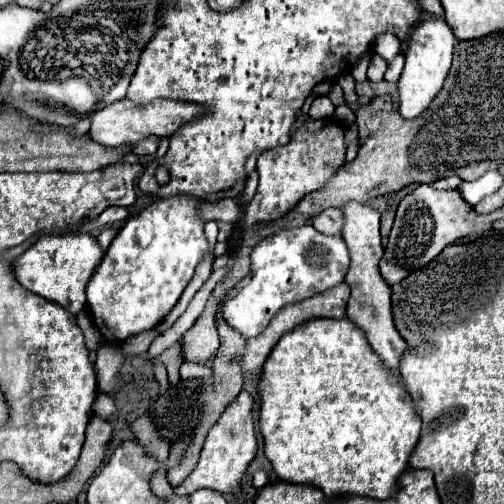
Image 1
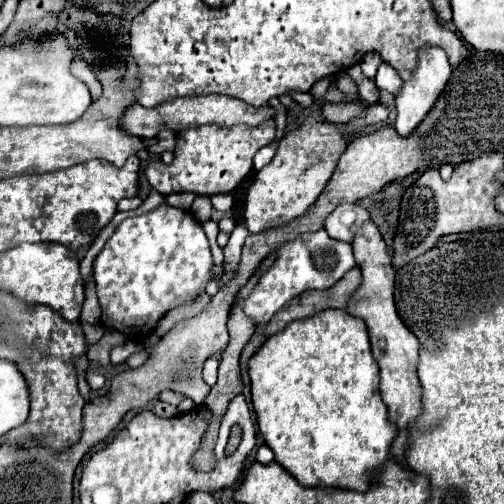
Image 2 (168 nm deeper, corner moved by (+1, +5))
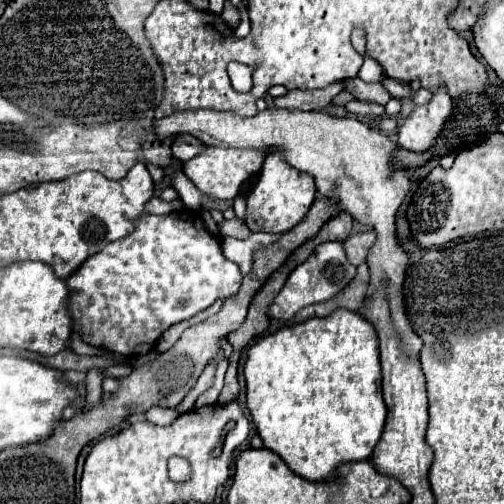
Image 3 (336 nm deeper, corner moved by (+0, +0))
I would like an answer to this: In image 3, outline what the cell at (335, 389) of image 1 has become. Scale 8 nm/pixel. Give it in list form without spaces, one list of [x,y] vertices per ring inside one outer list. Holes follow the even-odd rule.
[[[337,309],[329,317],[311,317],[259,339],[249,347],[245,363],[247,407],[263,445],[277,453],[287,467],[309,481],[331,479],[341,463],[365,461],[377,445],[387,407],[381,395],[379,339],[375,327],[355,311]]]

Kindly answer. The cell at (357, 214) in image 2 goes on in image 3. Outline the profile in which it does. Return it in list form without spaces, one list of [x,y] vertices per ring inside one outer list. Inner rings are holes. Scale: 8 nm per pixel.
[[[365,231],[365,233],[357,233],[353,237],[345,239],[345,249],[347,249],[347,257],[349,261],[357,267],[367,259],[369,249],[375,243],[375,233],[373,231]]]

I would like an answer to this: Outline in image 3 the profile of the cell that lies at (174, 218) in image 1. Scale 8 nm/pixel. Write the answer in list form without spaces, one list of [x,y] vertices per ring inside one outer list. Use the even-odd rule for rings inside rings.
[[[183,209],[177,215],[143,215],[129,237],[109,243],[101,253],[91,255],[67,279],[67,307],[73,321],[73,331],[81,335],[83,343],[103,347],[125,357],[137,357],[149,353],[163,331],[167,331],[171,325],[193,317],[195,313],[213,305],[217,299],[233,297],[241,287],[241,279],[243,275],[237,263],[223,255],[219,237],[205,229],[199,211]]]

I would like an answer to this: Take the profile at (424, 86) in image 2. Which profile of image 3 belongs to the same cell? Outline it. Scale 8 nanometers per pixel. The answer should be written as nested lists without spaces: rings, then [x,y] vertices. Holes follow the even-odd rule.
[[[441,87],[431,103],[417,107],[407,121],[397,129],[399,147],[415,153],[425,153],[435,145],[435,139],[441,135],[447,117],[451,115],[453,103],[445,87]]]

